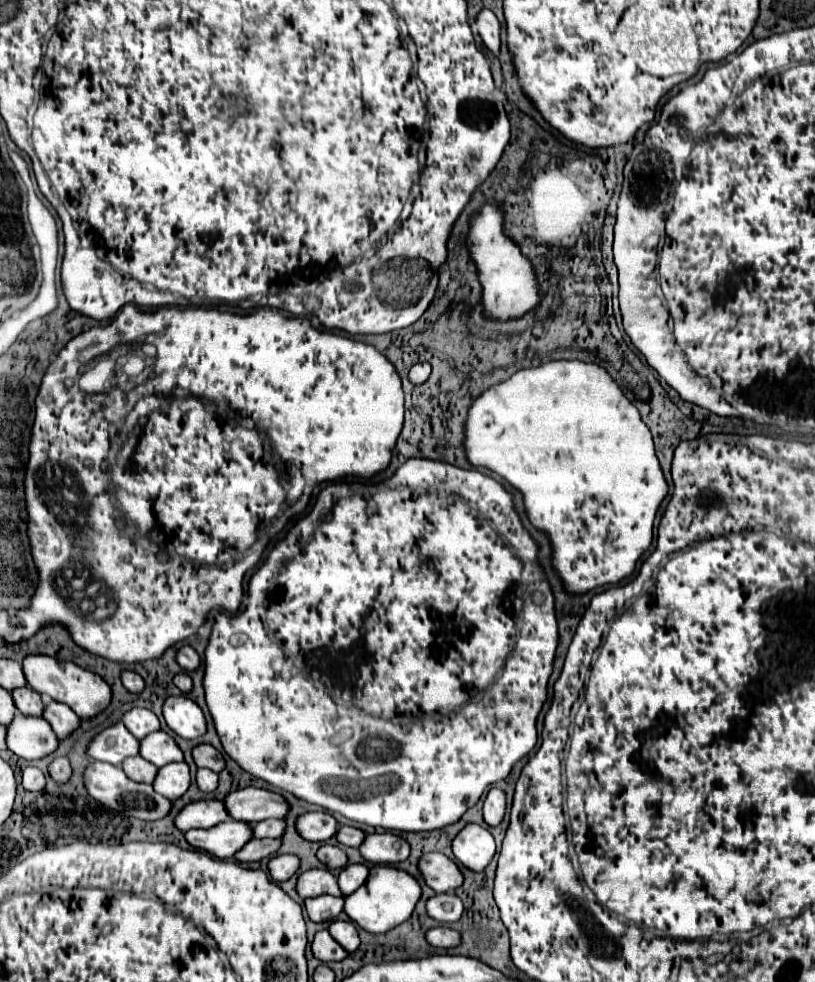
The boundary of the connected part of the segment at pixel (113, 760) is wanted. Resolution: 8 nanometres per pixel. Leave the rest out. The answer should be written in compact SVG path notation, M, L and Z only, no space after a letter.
M123 722L105 728L87 746L87 756L91 760L109 762L115 766L119 766L125 758L137 754L139 754L139 740L133 734L129 734Z

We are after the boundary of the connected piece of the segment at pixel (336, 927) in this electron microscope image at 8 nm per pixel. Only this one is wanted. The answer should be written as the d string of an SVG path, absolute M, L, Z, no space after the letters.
M335 920L329 924L329 934L347 950L353 952L359 946L359 936L357 936L357 928L351 922L343 922L343 920Z

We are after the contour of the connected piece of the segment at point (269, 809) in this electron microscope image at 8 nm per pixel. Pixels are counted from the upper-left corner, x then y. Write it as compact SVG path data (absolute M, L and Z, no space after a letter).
M243 788L231 792L225 796L223 804L233 820L247 824L255 824L267 818L285 818L289 810L287 802L279 794L259 788Z

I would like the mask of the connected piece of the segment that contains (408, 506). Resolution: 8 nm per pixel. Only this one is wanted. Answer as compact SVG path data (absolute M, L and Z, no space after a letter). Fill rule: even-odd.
M409 458L381 488L375 488L375 482L353 482L347 488L345 484L329 484L317 496L313 510L291 530L303 530L299 532L301 536L295 536L295 544L301 546L293 546L291 556L285 554L285 538L277 542L279 546L275 544L271 548L265 562L249 580L245 610L231 616L217 614L205 648L205 702L223 750L245 772L299 800L339 812L353 822L397 832L431 832L459 822L461 816L477 804L485 788L505 780L515 762L535 748L537 716L547 700L547 682L553 674L553 660L559 644L555 598L547 580L543 582L543 600L539 604L529 602L529 594L519 596L523 562L537 562L539 544L525 530L515 510L513 494L479 470L463 470L443 460ZM521 598L525 598L525 602L523 610L517 614ZM443 712L447 712L451 720L443 718ZM379 780L393 780L393 784L375 784Z

